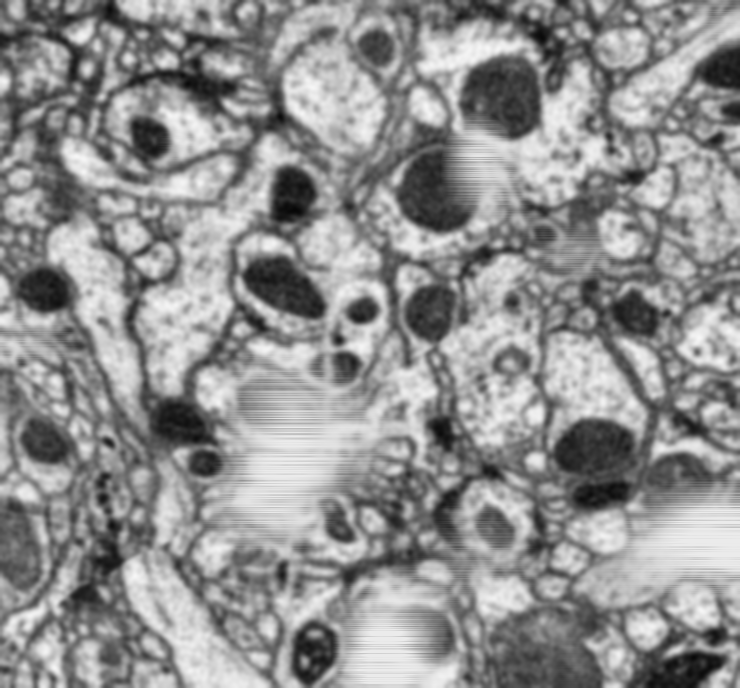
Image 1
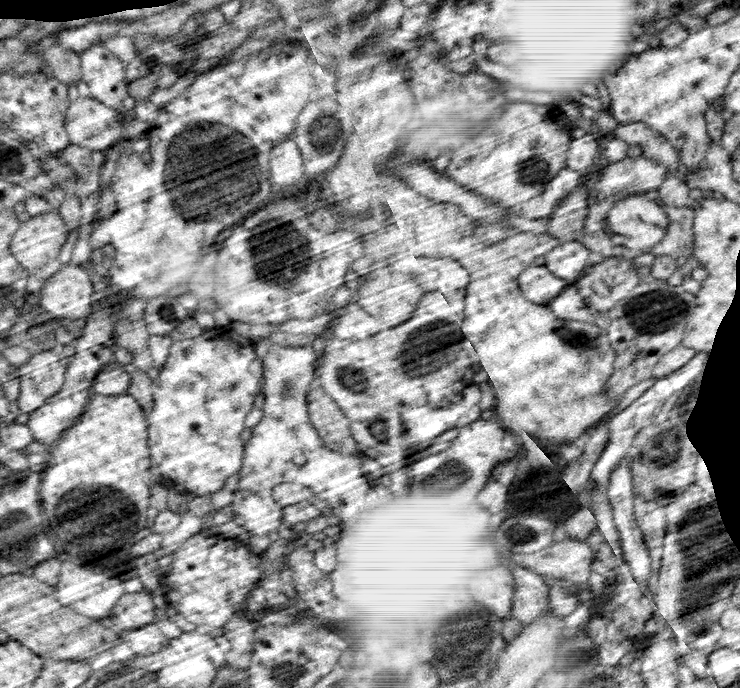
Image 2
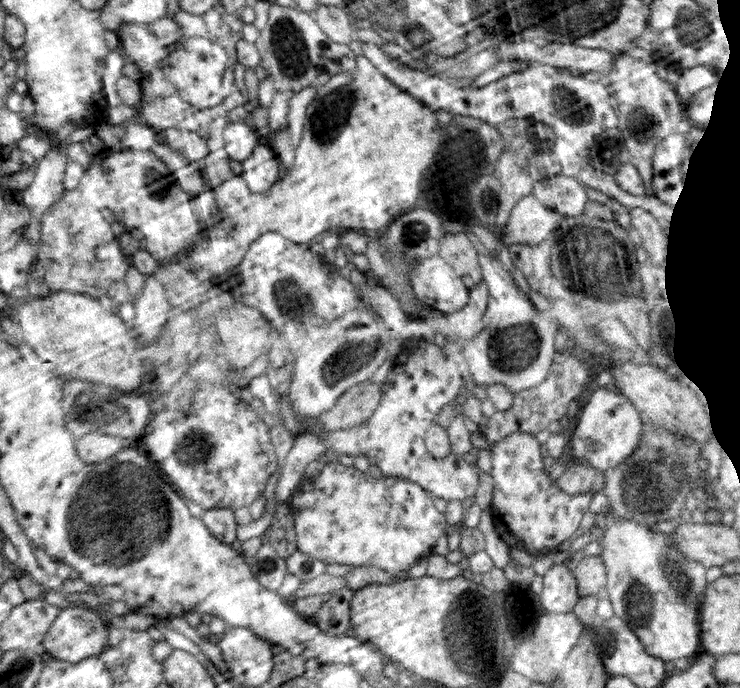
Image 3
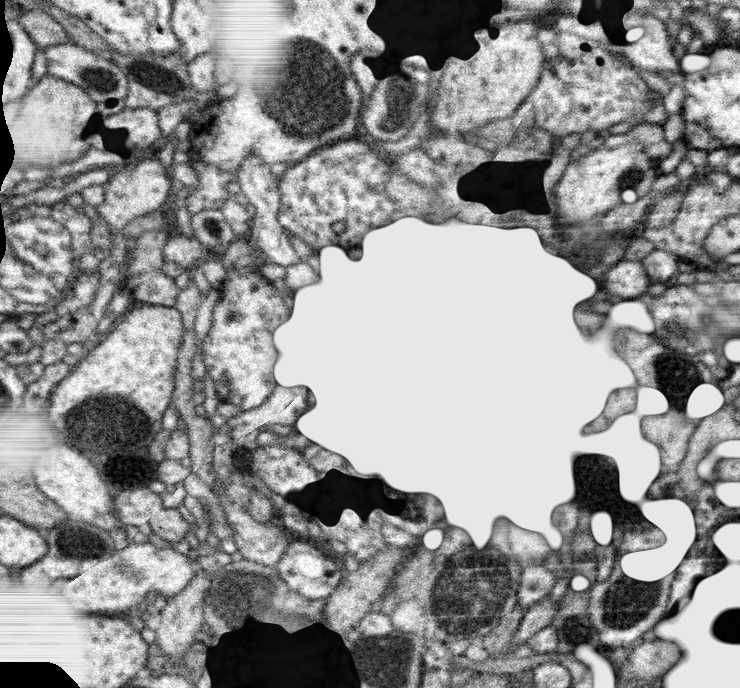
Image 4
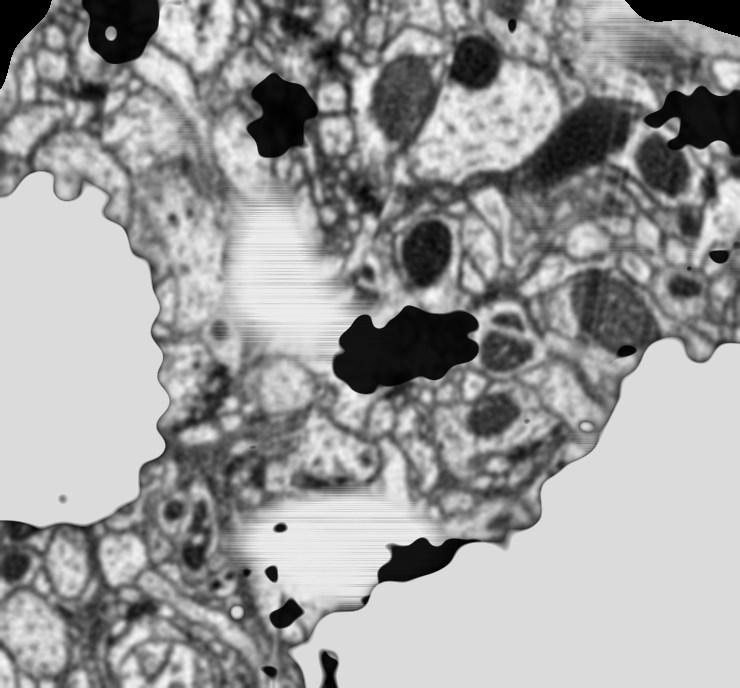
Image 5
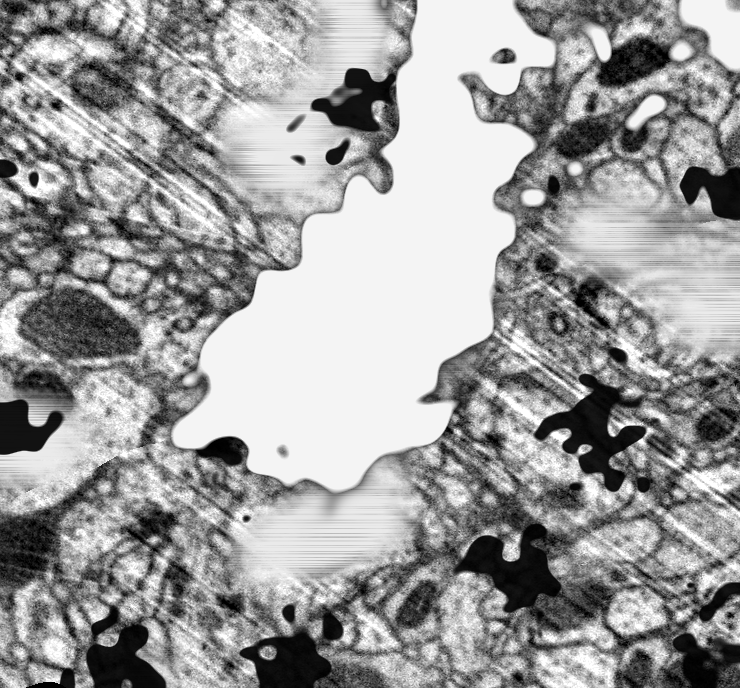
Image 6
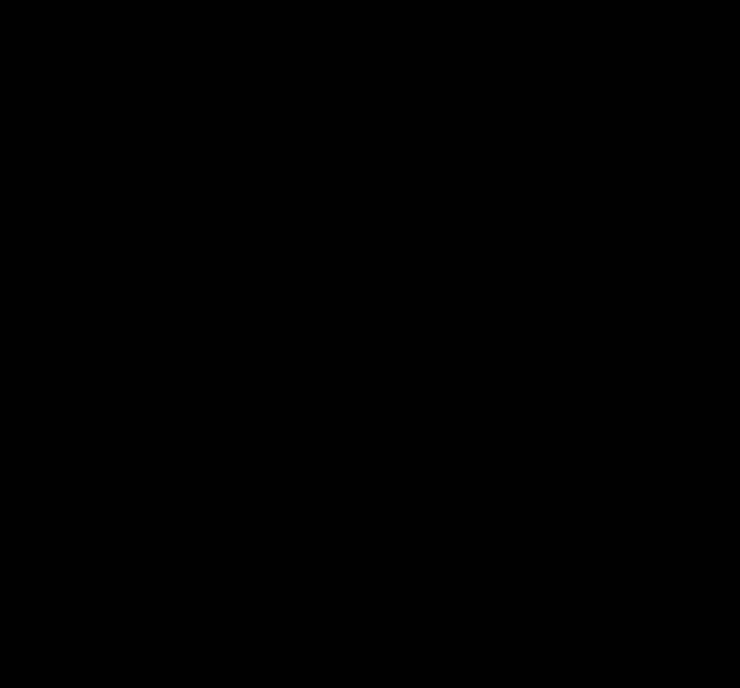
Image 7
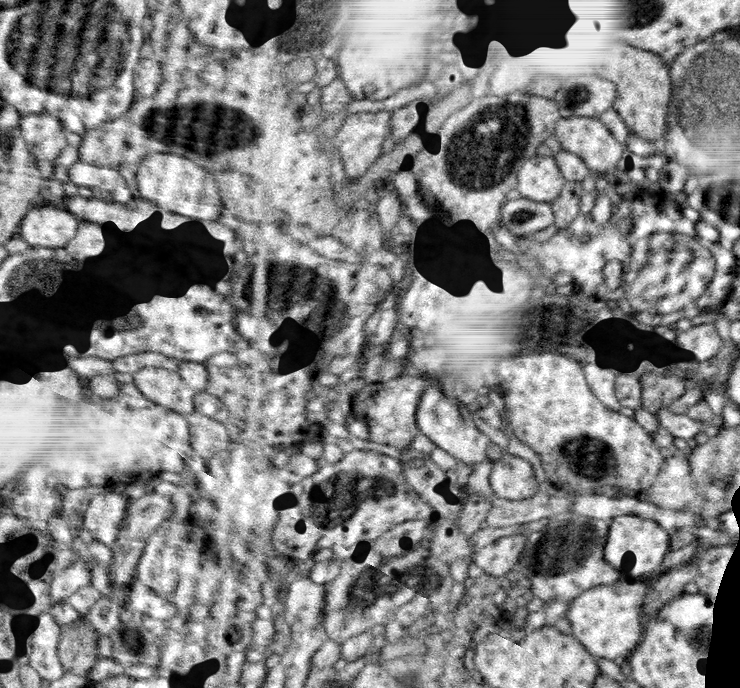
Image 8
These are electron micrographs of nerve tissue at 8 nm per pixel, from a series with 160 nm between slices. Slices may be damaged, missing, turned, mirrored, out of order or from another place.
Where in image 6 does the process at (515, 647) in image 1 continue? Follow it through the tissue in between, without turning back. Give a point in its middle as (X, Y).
(578, 671)

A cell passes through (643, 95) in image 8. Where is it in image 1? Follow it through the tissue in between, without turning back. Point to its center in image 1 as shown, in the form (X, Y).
(707, 219)

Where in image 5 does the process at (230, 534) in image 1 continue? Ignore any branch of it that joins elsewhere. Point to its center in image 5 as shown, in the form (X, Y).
(588, 236)

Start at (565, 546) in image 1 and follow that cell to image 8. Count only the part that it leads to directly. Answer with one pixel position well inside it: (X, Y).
(512, 477)

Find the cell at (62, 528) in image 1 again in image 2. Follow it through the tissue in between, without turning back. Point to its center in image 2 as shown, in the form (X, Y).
(653, 516)

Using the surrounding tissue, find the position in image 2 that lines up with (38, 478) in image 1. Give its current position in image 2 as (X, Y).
(669, 499)

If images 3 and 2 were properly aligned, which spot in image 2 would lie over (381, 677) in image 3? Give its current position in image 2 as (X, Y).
(48, 428)

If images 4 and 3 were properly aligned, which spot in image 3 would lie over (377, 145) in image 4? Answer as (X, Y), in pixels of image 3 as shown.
(153, 427)

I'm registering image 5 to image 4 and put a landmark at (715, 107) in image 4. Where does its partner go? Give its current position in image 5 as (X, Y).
(189, 11)

